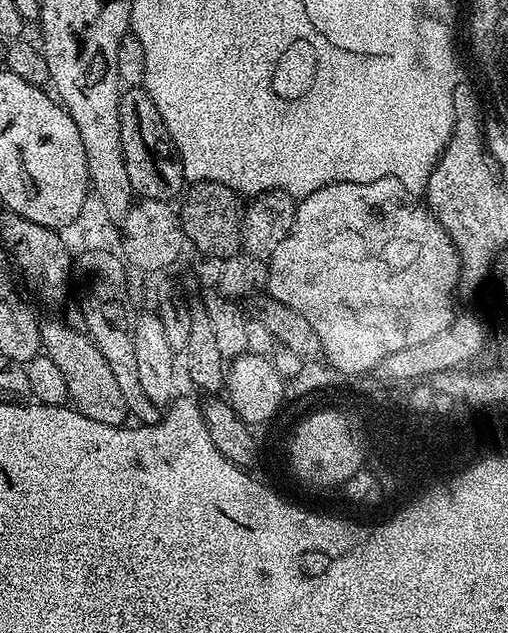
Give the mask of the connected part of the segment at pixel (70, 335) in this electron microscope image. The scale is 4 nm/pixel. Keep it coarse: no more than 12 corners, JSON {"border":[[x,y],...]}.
{"border":[[40,324],[71,406],[125,426],[130,412],[102,349],[79,326]]}

